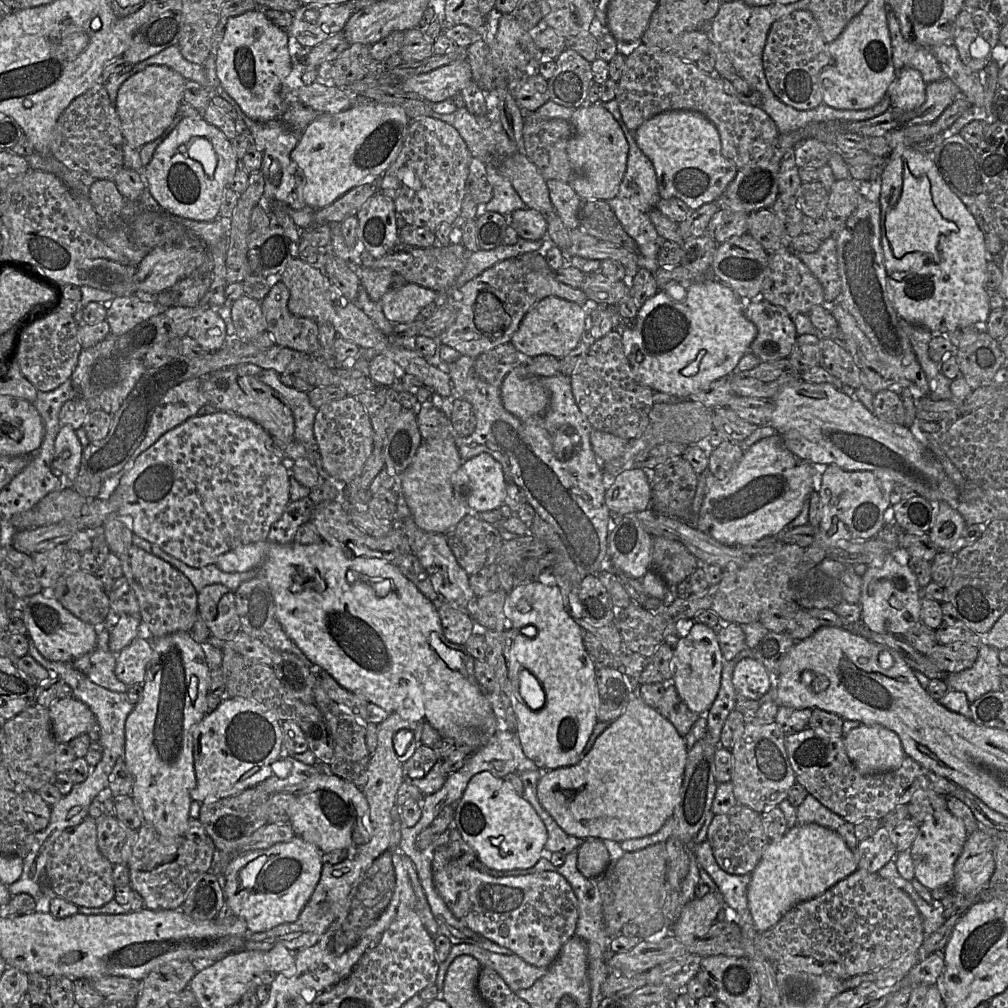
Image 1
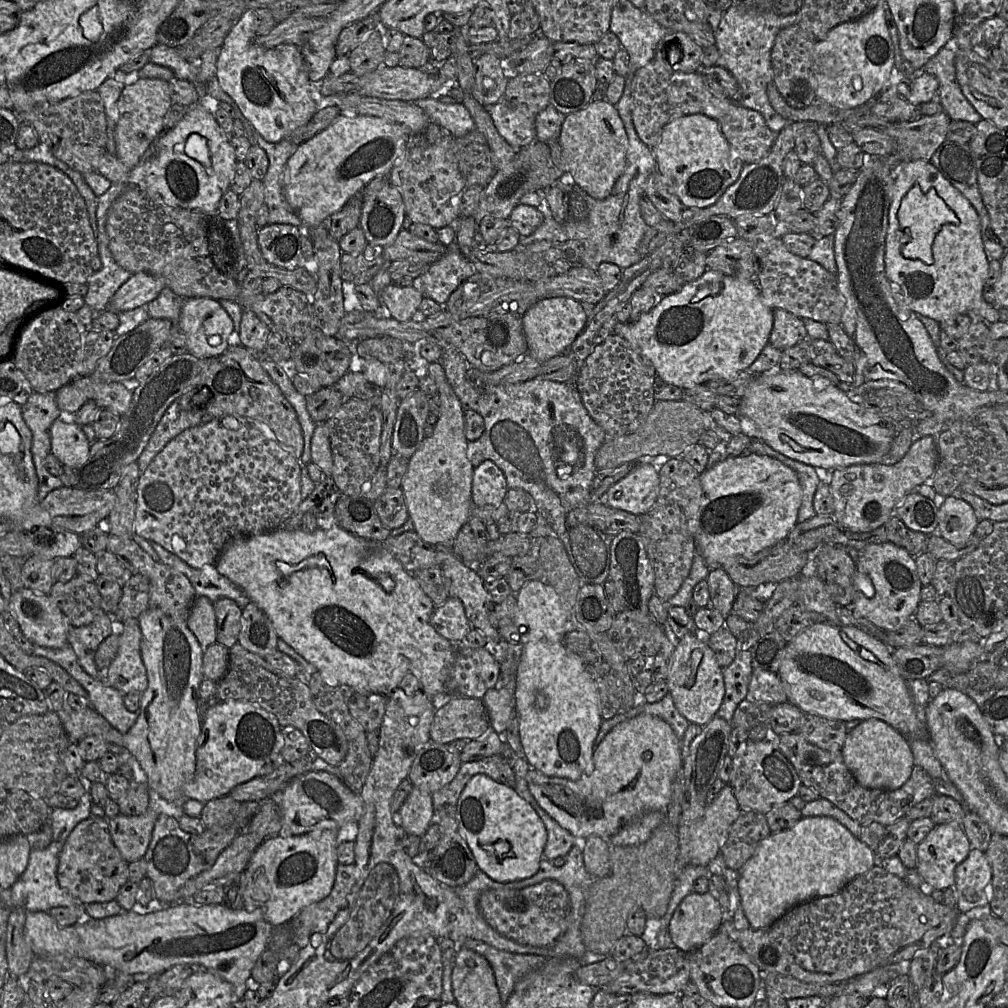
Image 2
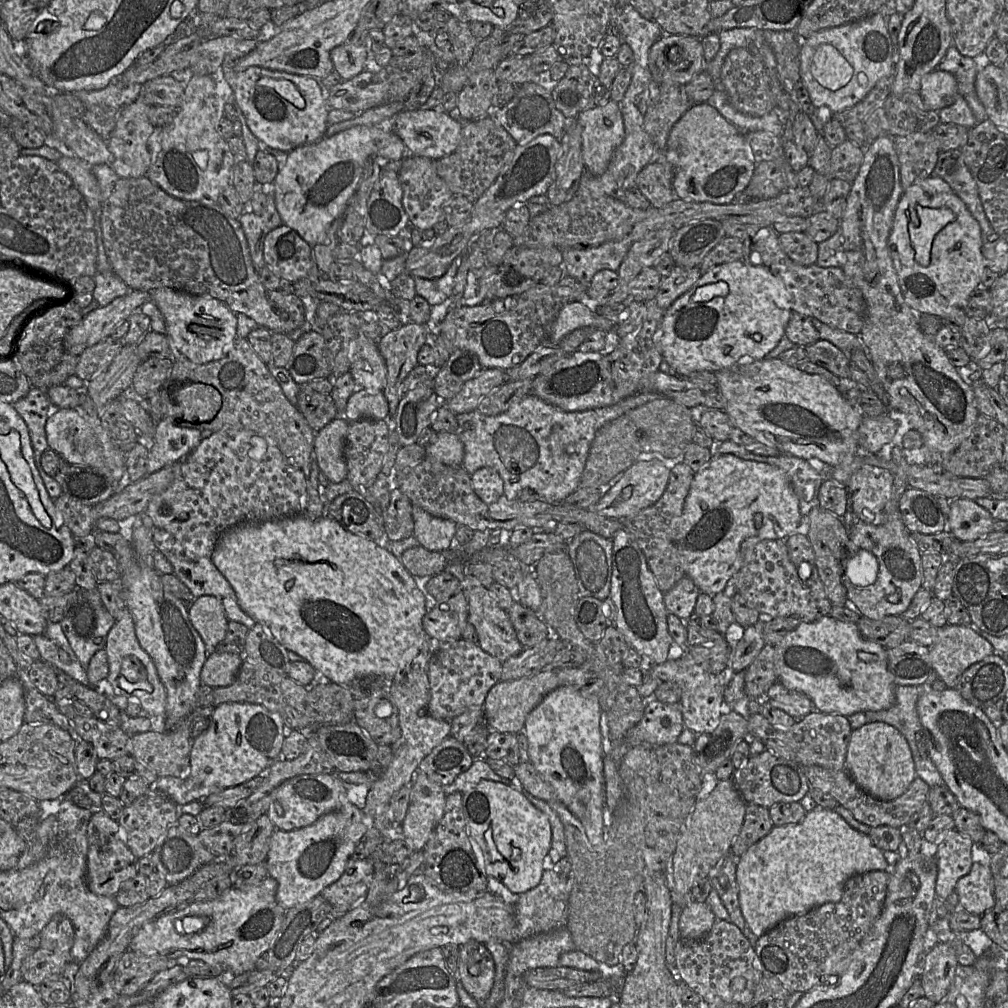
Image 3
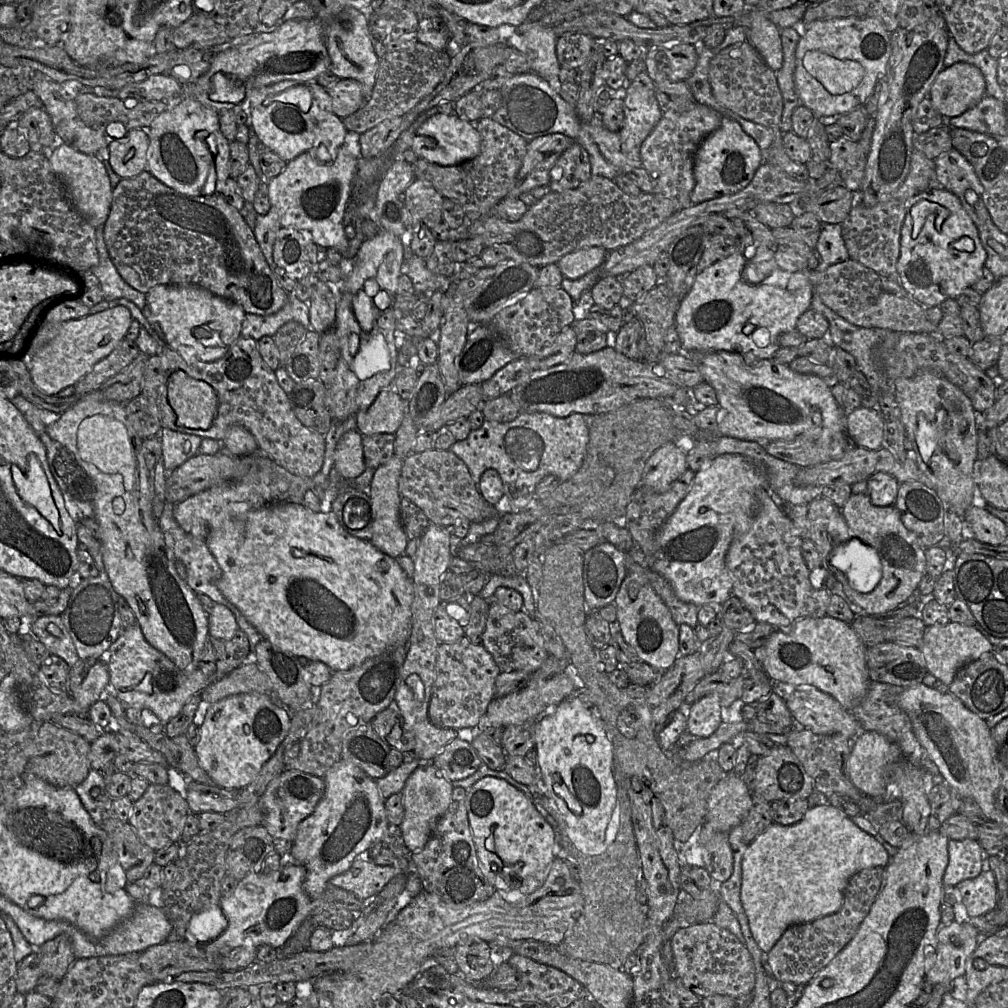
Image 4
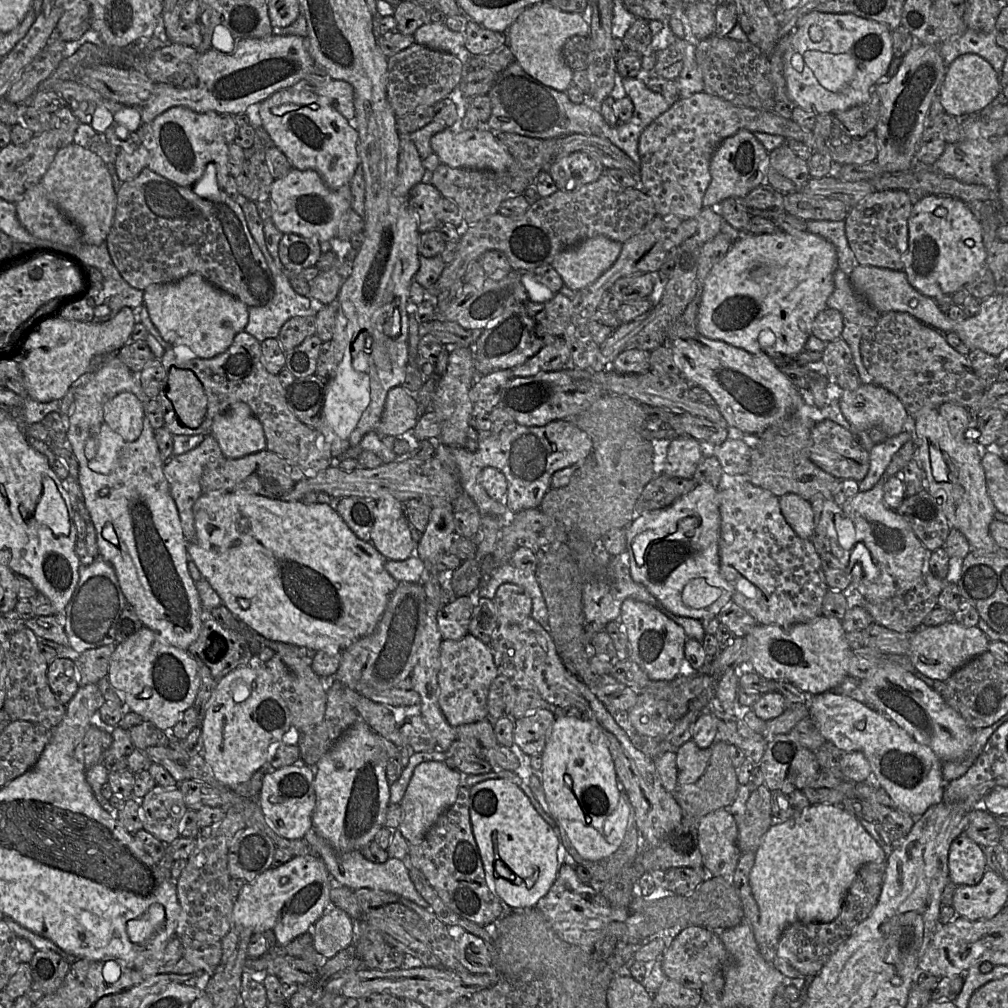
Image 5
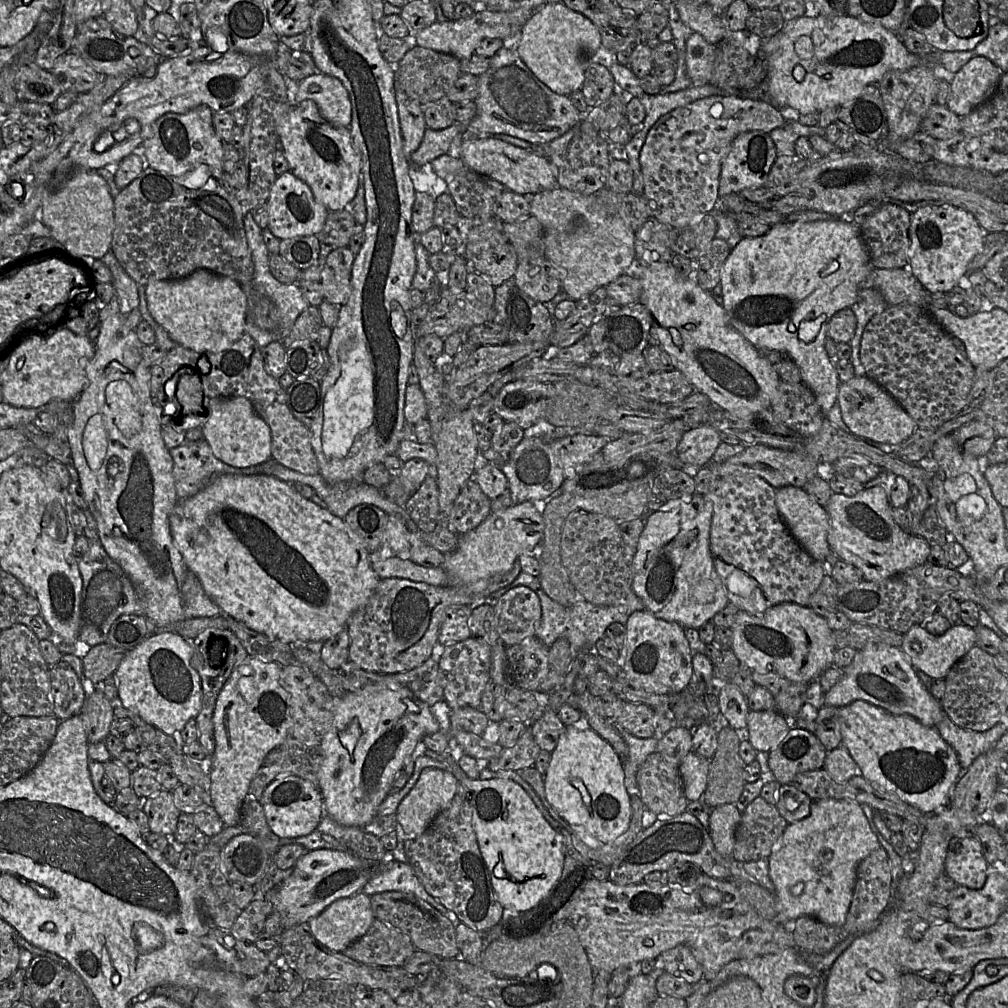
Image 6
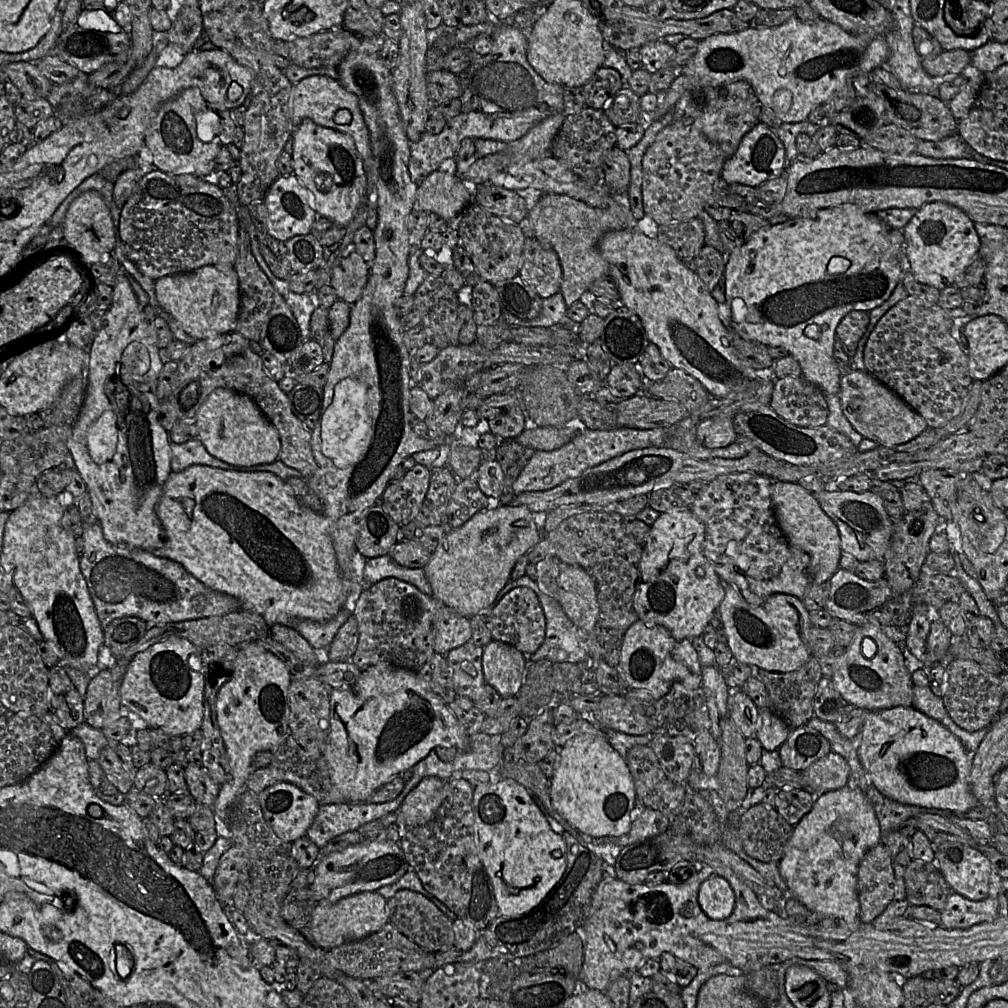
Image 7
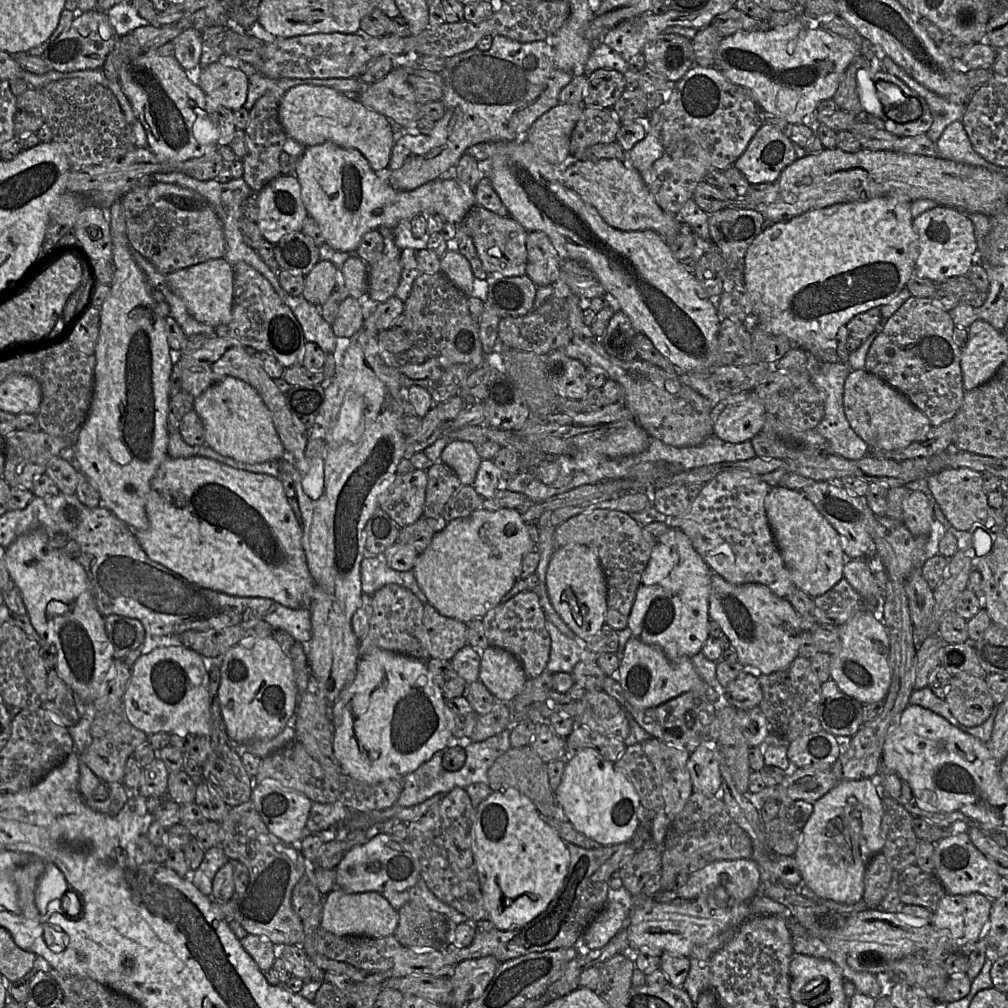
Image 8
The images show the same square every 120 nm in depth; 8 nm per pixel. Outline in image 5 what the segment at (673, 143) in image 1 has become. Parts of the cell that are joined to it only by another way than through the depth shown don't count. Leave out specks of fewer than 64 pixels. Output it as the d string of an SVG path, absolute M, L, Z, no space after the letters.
M740 130L718 146L710 160L711 181L703 196L704 207L716 208L729 197L744 197L755 187L765 183L769 152L747 130Z

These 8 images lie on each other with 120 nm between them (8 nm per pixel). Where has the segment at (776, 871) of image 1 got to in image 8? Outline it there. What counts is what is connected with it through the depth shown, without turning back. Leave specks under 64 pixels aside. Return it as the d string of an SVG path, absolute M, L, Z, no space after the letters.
M871 778L839 780L834 788L813 803L813 812L801 829L801 839L793 855L802 877L802 885L798 888L804 887L818 900L833 900L844 904L862 900L866 866L883 848L882 816L882 801Z

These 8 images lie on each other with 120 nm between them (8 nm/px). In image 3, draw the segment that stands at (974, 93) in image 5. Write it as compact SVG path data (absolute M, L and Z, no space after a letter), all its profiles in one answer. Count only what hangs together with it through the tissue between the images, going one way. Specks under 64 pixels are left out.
M933 70L923 76L919 93L927 108L939 112L958 97L957 80L949 72Z

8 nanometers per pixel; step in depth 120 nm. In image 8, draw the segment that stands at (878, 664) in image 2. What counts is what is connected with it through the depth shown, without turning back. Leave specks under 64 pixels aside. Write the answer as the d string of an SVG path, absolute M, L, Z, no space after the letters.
M713 573L709 604L710 619L720 625L741 664L770 674L787 669L799 656L800 615L787 599L778 597L767 586L760 583L734 585Z

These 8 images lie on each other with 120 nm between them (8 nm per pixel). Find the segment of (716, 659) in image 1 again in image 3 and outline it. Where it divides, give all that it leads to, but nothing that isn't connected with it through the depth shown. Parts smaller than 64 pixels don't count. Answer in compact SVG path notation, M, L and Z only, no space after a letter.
M688 657L680 659L668 659L664 663L654 664L649 670L650 676L661 682L674 682L681 688L680 705L684 725L696 735L712 732L720 722L723 715L721 705L724 700L724 687L722 686L722 674L712 674L694 663Z

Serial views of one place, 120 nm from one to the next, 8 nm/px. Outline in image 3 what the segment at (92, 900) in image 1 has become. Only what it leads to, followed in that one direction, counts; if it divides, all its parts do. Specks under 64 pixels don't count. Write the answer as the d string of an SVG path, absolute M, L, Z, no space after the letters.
M104 811L92 815L87 829L86 879L88 888L97 895L114 897L121 885L138 875L138 859L124 841L123 832L117 821Z

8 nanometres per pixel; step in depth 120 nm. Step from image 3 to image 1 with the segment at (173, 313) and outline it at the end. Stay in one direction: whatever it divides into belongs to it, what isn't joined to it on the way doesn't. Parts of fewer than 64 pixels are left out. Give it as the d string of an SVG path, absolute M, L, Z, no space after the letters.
M205 308L193 327L195 340L205 350L217 351L227 343L226 324L216 309Z

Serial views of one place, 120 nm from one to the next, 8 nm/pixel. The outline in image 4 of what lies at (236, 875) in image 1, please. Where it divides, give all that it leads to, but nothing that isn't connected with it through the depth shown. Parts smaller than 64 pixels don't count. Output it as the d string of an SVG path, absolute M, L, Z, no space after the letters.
M340 760L327 772L323 780L325 789L322 798L312 814L298 825L288 854L289 861L305 868L303 889L311 900L320 897L329 880L333 876L346 872L361 852L366 851L373 842L381 841L389 824L384 807L385 799L379 792L376 780L355 764Z

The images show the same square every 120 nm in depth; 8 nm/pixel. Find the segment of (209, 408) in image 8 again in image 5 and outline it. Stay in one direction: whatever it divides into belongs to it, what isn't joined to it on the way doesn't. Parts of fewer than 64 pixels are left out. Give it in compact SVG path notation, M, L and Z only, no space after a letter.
M236 402L218 414L210 435L217 440L226 458L241 458L267 447L262 423L244 402Z

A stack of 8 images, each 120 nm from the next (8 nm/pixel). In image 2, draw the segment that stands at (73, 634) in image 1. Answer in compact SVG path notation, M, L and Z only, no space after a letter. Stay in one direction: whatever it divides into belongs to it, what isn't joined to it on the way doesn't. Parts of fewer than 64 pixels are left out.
M28 588L12 591L8 611L18 621L23 635L33 644L54 649L68 644L68 632L73 626L48 594L35 592Z

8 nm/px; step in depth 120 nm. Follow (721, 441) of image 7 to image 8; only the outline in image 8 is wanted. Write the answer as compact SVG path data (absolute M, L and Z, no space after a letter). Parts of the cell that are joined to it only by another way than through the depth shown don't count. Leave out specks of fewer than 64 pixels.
M742 391L721 400L711 411L712 434L729 443L750 441L758 435L766 419L766 411L751 391Z

